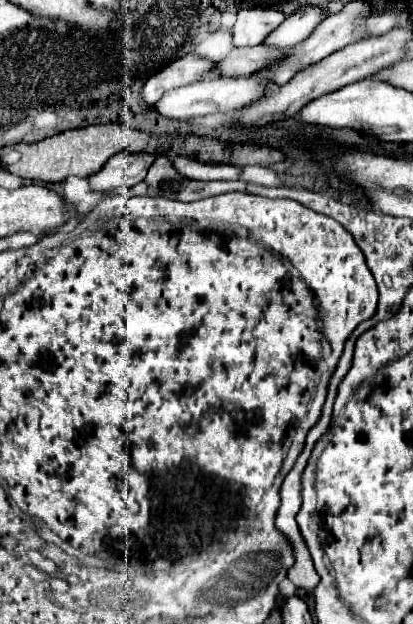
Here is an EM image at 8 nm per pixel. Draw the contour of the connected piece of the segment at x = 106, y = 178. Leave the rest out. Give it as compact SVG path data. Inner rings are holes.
M119 152L93 176L89 176L91 190L109 192L119 188L131 188L145 180L149 166L157 160L157 152Z

